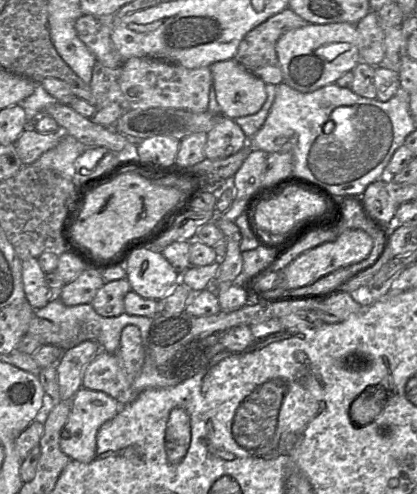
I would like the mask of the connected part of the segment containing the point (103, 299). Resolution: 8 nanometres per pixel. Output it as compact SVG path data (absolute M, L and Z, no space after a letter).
M119 279L105 283L91 301L94 310L103 317L117 317L124 310L124 297L131 291L127 279Z

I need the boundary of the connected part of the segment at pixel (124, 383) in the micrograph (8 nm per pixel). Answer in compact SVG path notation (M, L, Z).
M127 325L122 330L118 351L108 353L100 350L96 357L86 366L83 372L82 387L104 392L122 406L125 406L137 397L134 394L133 382L140 374L144 362L145 352L140 331L134 325Z

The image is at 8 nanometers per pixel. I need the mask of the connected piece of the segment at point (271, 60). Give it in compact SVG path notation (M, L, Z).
M287 7L249 31L233 59L267 84L283 83L276 53L277 41L287 31L307 24L309 22Z

